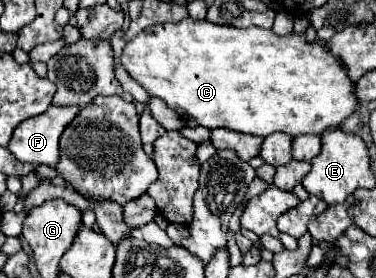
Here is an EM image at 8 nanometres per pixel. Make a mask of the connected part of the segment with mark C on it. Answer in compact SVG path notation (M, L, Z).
M186 17L178 23L162 23L144 29L126 43L120 59L128 75L140 83L150 97L162 99L186 121L208 129L226 127L258 137L266 137L274 131L284 131L292 137L302 133L320 135L328 127L338 127L358 107L352 95L354 83L346 77L346 69L342 69L338 59L320 43L308 43L306 37L296 33L280 37L260 27L236 29Z

